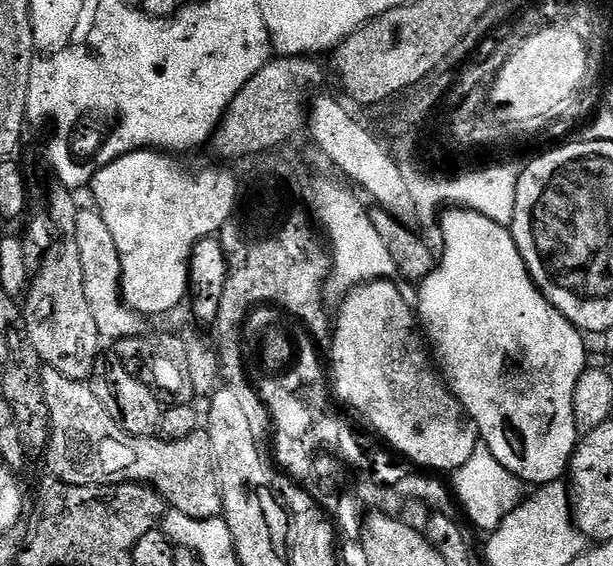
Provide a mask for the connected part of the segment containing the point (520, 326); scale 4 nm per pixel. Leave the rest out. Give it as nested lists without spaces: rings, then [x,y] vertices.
[[[459,208],[447,209],[441,215],[441,222],[442,256],[440,252],[440,261],[417,287],[419,289],[418,306],[416,302],[416,318],[432,347],[437,369],[446,385],[449,386],[450,391],[454,393],[454,397],[457,398],[463,411],[468,415],[469,421],[477,424],[479,439],[490,449],[492,456],[496,456],[496,460],[505,470],[521,478],[523,483],[526,484],[530,484],[530,482],[538,482],[534,484],[557,483],[561,479],[558,477],[561,474],[563,477],[567,473],[570,459],[574,457],[574,448],[580,441],[580,433],[573,414],[573,394],[577,382],[588,369],[586,346],[582,343],[583,335],[563,314],[555,310],[538,291],[538,287],[534,285],[534,281],[526,270],[522,257],[518,254],[514,238],[511,237],[507,227],[486,219],[484,215],[480,215],[476,211]]]

